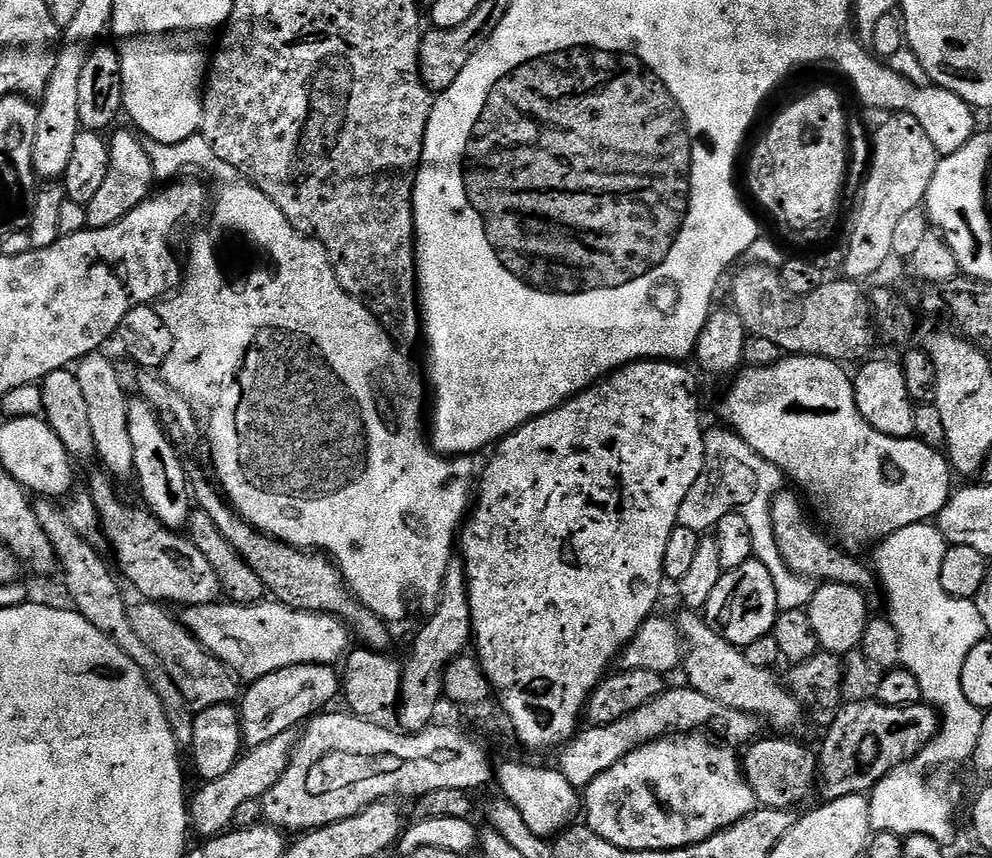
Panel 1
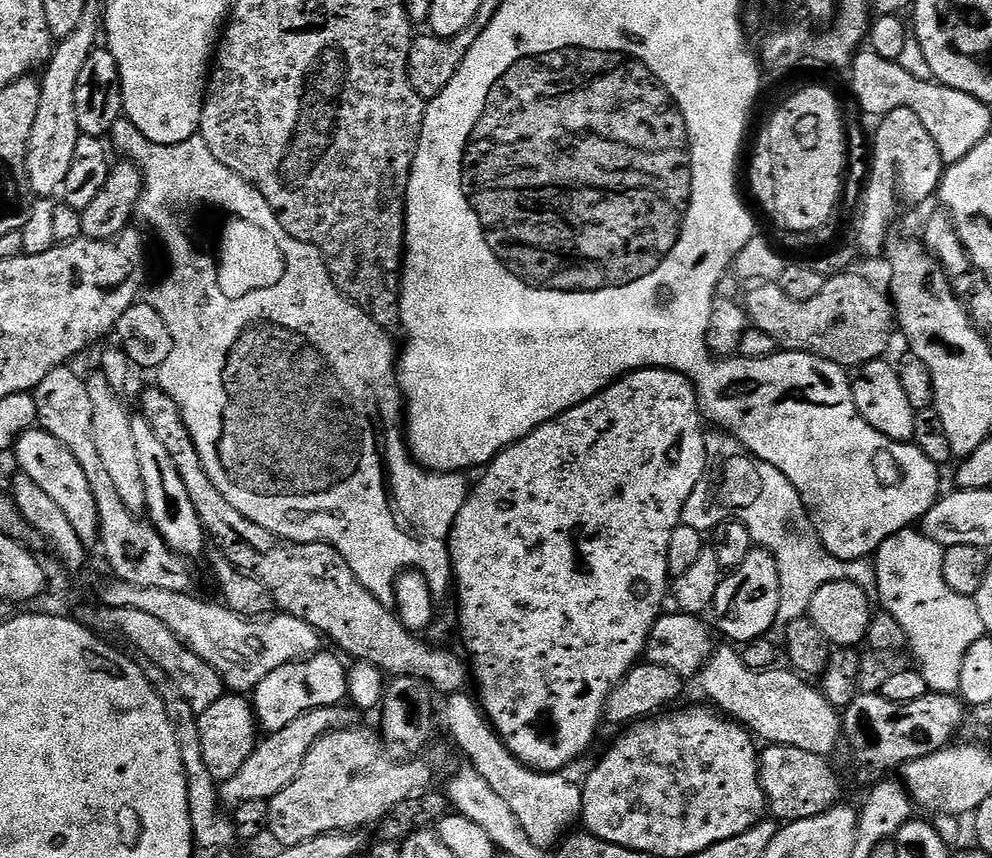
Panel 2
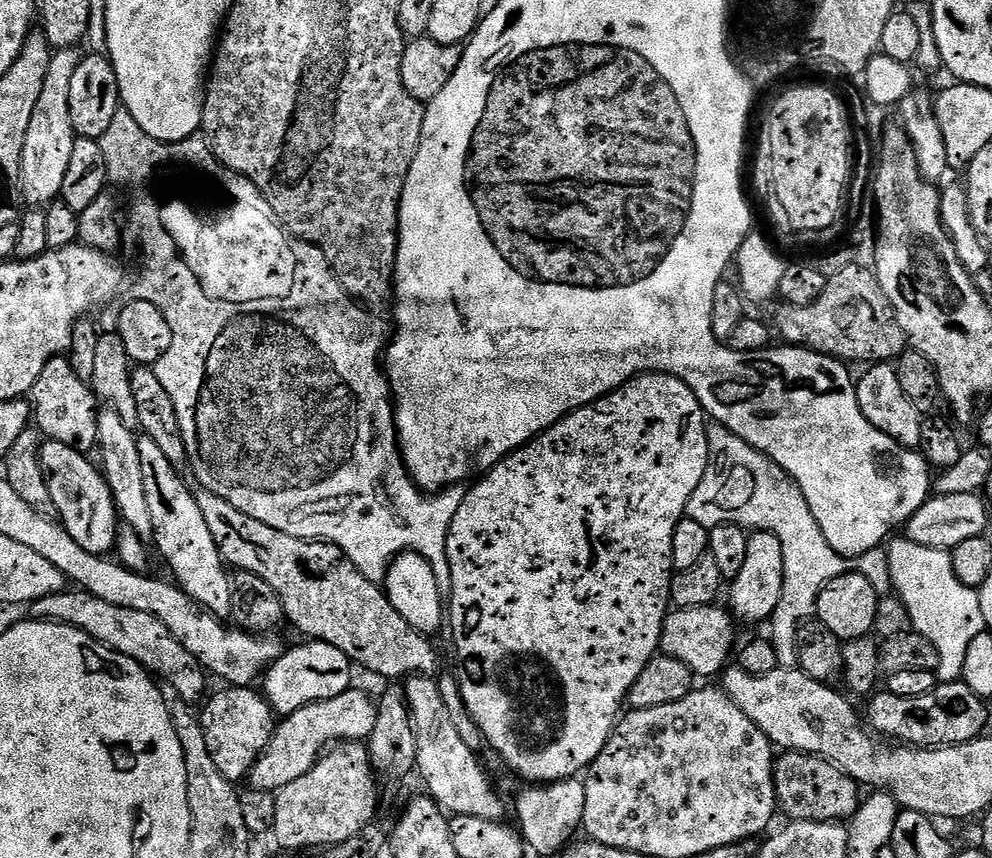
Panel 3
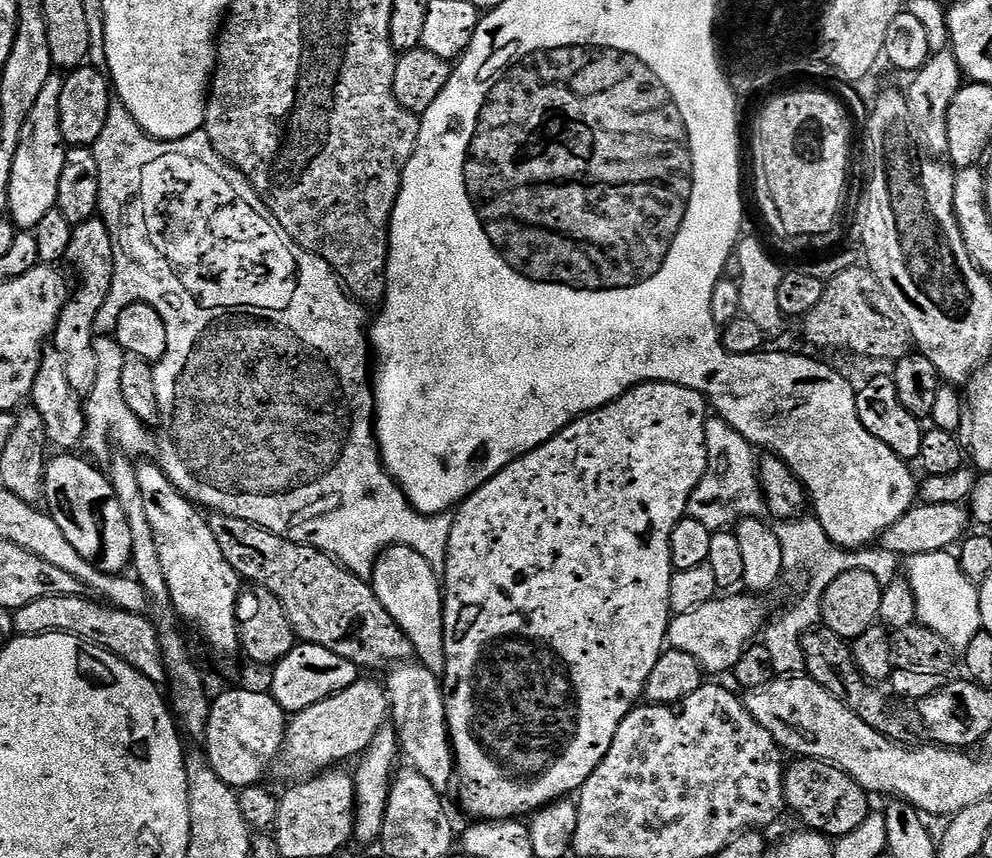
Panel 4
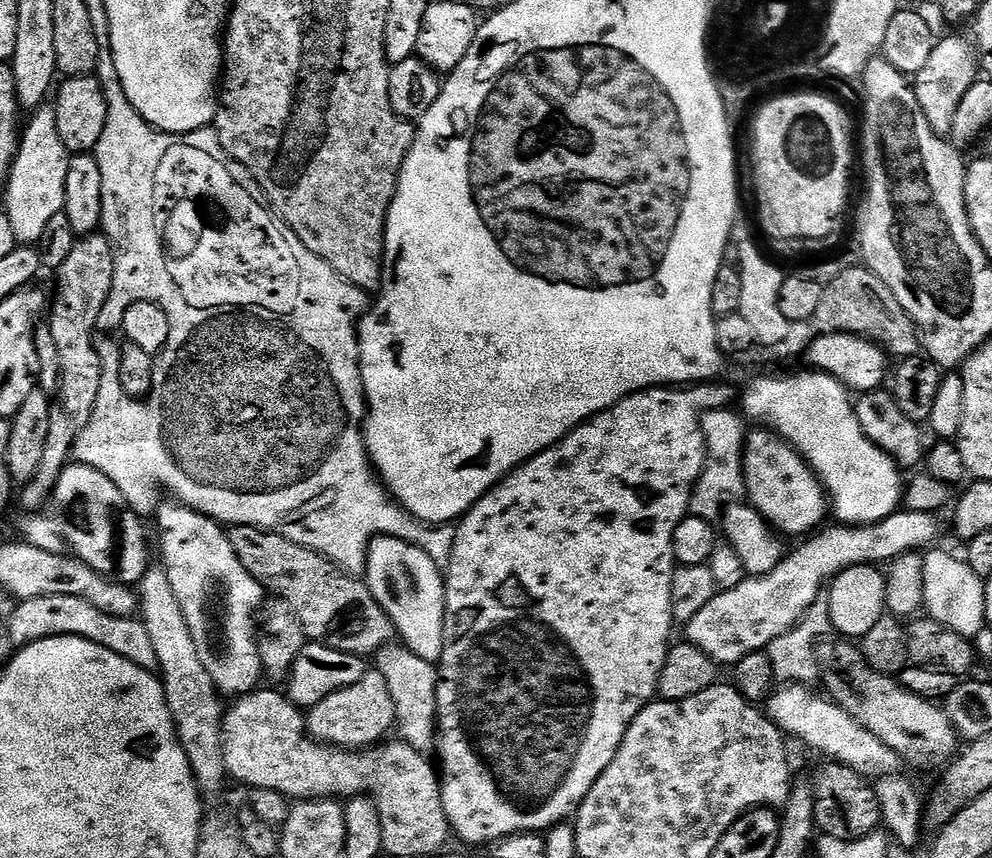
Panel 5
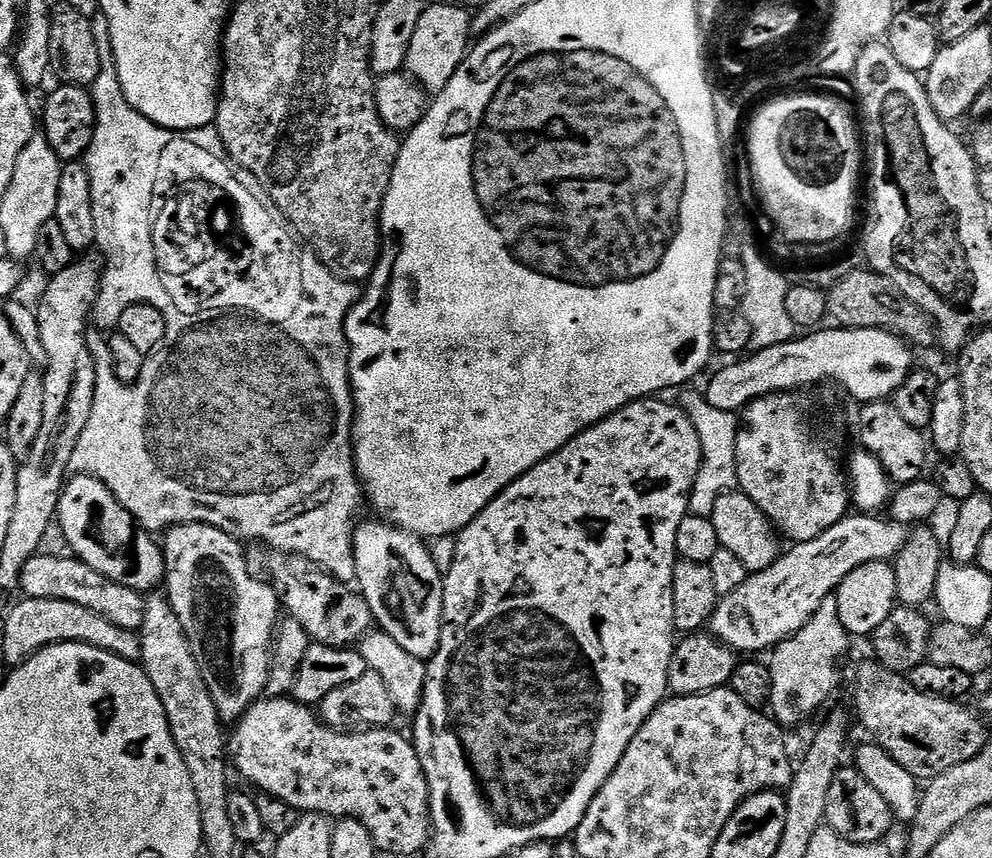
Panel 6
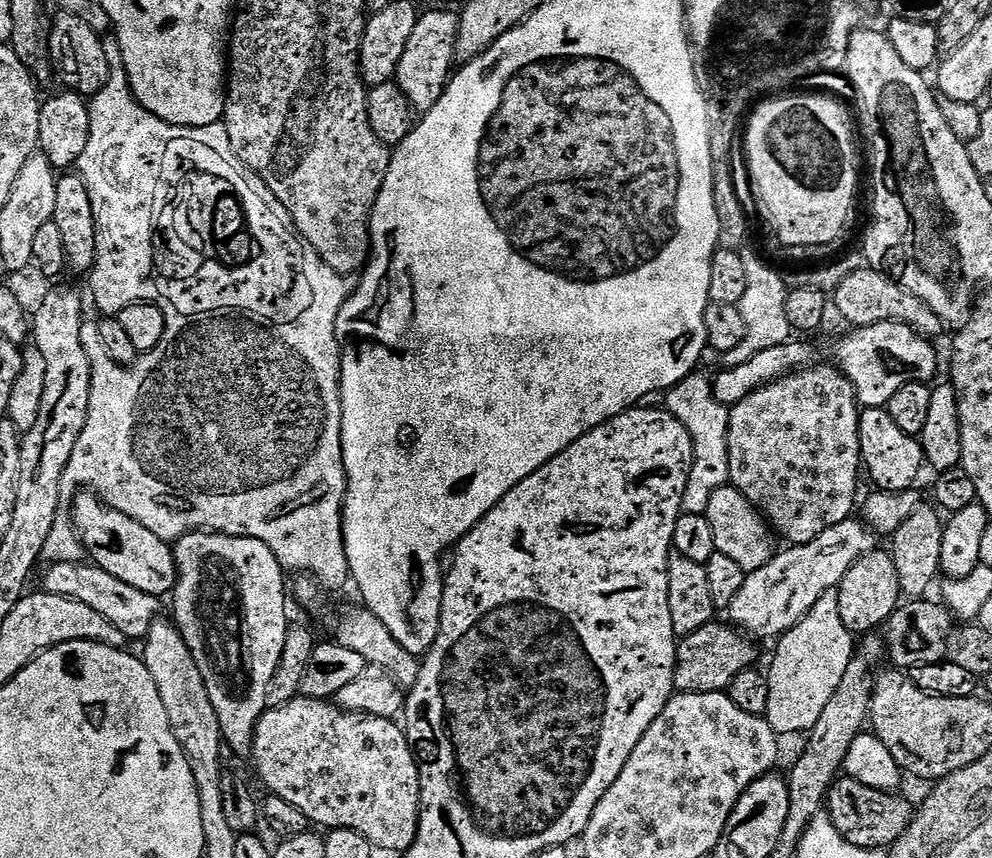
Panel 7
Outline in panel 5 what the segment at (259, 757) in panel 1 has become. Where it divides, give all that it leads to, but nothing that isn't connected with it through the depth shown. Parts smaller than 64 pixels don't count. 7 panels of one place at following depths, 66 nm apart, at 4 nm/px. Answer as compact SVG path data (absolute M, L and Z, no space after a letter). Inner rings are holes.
M375 670L365 671L354 686L346 686L318 702L306 712L306 731L314 740L322 744L330 744L334 748L345 750L368 750L381 743L389 735L388 731L396 728L396 711L394 710L394 698L390 698L390 686L386 686L386 678Z

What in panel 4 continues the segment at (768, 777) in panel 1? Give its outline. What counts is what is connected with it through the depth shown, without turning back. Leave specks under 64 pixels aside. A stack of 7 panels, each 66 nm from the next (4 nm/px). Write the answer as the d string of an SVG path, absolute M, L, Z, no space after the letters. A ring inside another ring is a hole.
M796 758L784 770L785 805L801 820L805 829L839 838L858 830L870 815L869 793L838 766L825 760Z

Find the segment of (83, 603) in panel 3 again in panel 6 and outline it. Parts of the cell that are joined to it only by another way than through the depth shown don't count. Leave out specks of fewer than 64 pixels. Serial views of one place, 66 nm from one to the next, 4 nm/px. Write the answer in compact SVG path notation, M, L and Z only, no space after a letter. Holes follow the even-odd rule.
M50 598L21 599L20 604L14 606L14 614L6 618L6 642L2 646L5 662L8 666L19 666L51 644L89 644L118 658L135 661L139 661L142 654L140 638L136 632L114 626L114 622L102 618L102 614L94 614L94 610L86 606L78 606L78 602Z

